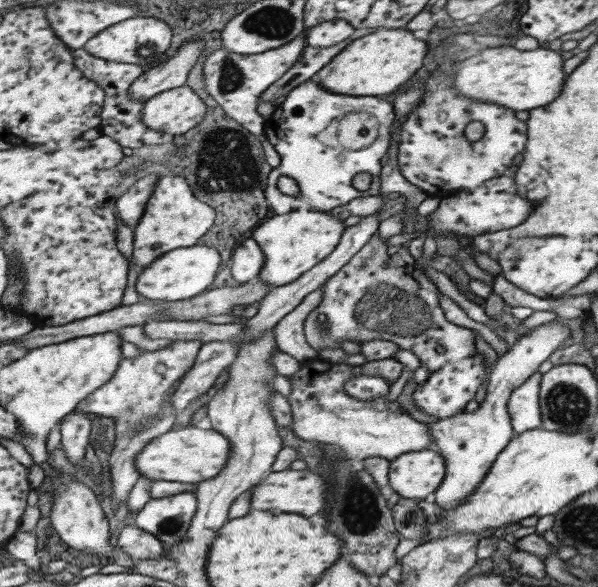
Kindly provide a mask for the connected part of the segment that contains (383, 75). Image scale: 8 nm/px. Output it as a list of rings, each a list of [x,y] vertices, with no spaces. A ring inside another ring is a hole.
[[[381,29],[349,43],[319,73],[317,84],[341,95],[387,95],[403,85],[419,67],[425,55],[425,43],[403,29]]]

